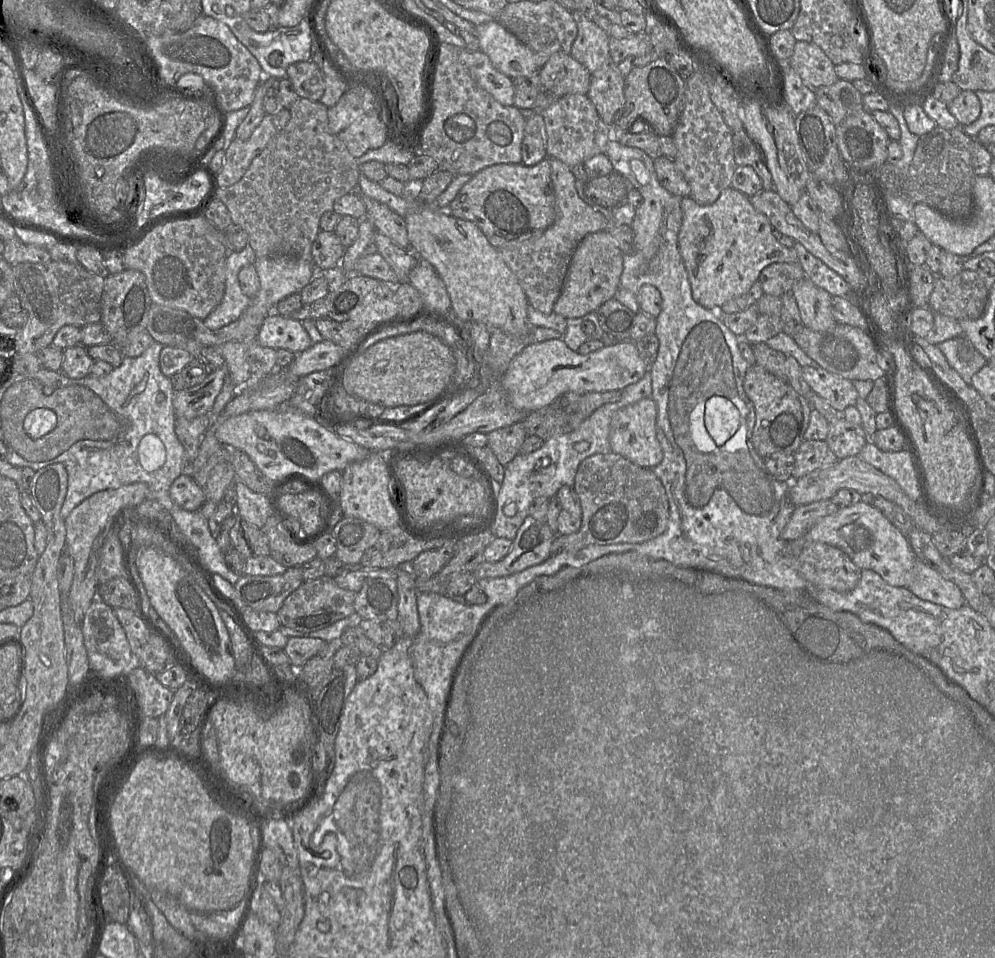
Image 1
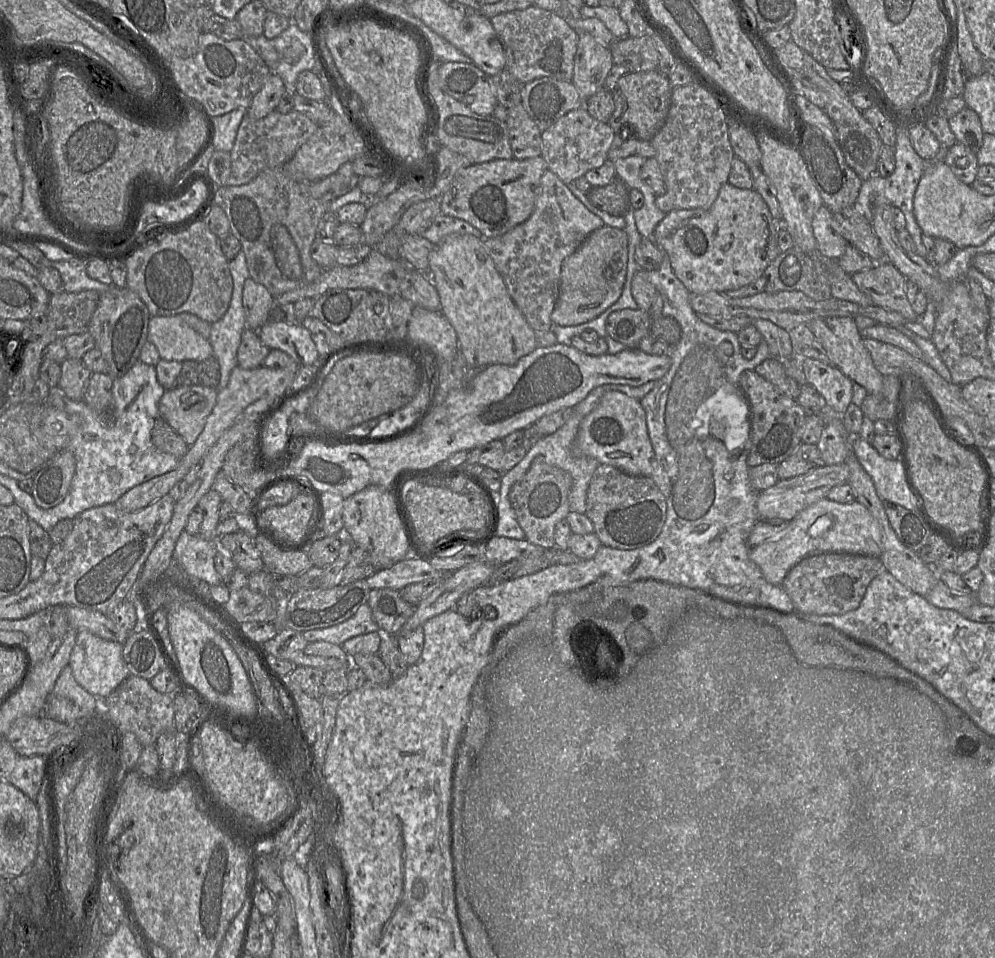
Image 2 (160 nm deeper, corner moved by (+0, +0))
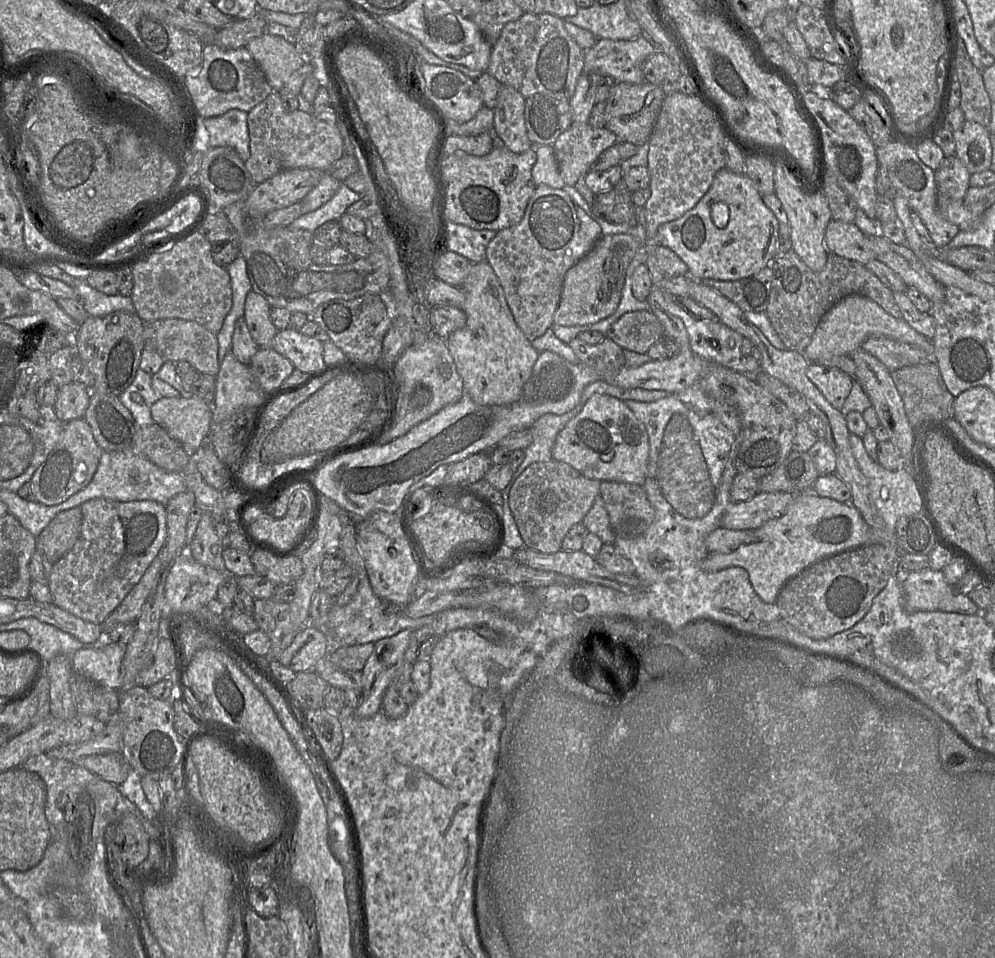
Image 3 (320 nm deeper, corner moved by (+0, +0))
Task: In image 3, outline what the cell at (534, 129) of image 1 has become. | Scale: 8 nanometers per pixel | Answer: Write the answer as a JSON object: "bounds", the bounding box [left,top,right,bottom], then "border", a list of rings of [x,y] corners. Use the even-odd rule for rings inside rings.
{"bounds":[493,85,533,153],"border":[[[502,85],[494,110],[493,133],[510,151],[521,153],[533,143],[525,127],[525,99],[523,95],[508,85]]]}

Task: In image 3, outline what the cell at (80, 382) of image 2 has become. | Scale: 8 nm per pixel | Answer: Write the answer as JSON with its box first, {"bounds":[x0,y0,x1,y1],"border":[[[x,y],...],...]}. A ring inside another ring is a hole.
{"bounds":[54,382,91,424],"border":[[[71,382],[58,389],[54,411],[63,424],[83,419],[90,402],[91,391],[83,384]]]}

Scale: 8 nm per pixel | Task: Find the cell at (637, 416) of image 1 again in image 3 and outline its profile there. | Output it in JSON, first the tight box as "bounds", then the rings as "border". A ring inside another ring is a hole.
{"bounds":[552,393,649,485],"border":[[[595,393],[582,411],[558,434],[552,458],[593,480],[643,485],[647,476],[649,451],[646,428],[625,402],[610,395]]]}

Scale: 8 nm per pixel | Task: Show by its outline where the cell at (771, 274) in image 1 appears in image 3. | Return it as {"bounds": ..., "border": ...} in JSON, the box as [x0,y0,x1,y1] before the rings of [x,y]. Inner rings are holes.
{"bounds":[766,249,902,352],"border":[[[791,249],[783,257],[772,259],[768,266],[773,269],[773,279],[766,314],[787,350],[804,352],[823,316],[841,299],[851,294],[863,295],[879,304],[891,316],[902,318],[893,291],[857,261],[828,252],[824,268],[813,271]]]}

